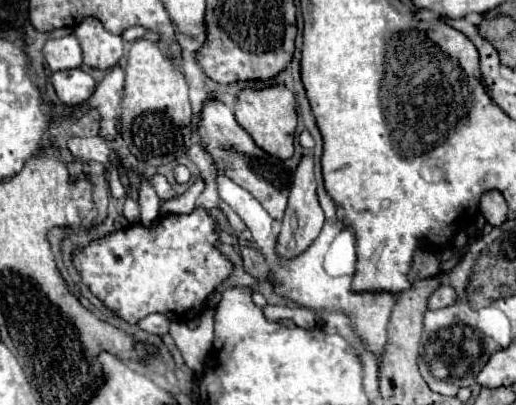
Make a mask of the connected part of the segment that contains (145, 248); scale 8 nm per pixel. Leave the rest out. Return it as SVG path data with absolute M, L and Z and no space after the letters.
M195 209L195 211L189 213L189 215L167 215L167 217L161 217L155 229L145 229L143 225L131 225L127 231L119 231L119 233L115 233L115 235L103 237L103 239L91 243L87 249L83 249L83 251L75 257L75 267L79 269L83 283L85 283L115 315L119 315L119 317L125 319L127 323L139 323L143 317L147 317L147 315L151 315L151 313L163 313L163 315L171 317L173 321L187 323L187 321L191 321L193 317L197 317L197 315L205 309L205 301L207 301L209 293L213 293L215 287L217 287L221 281L225 281L225 279L229 277L229 273L231 273L231 267L233 267L233 265L231 265L221 253L217 253L215 241L217 241L217 225L215 225L215 219L213 219L205 209Z

